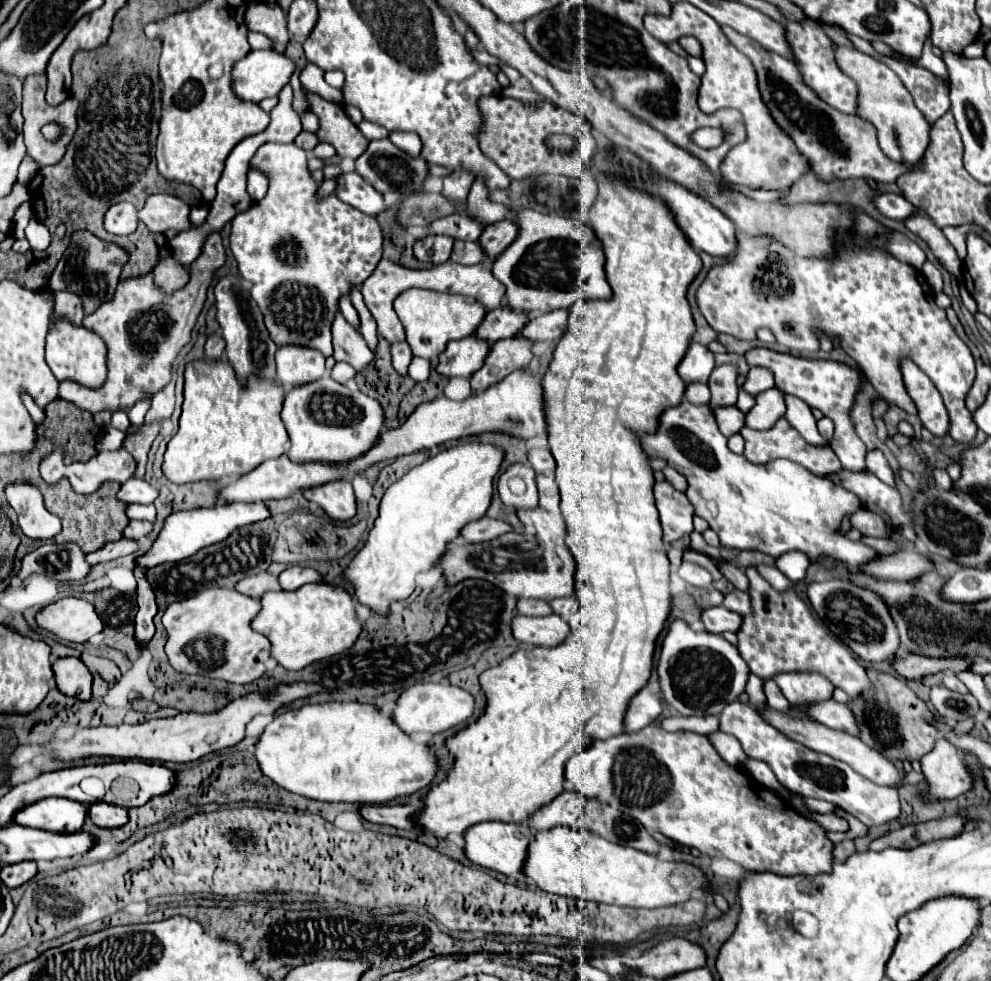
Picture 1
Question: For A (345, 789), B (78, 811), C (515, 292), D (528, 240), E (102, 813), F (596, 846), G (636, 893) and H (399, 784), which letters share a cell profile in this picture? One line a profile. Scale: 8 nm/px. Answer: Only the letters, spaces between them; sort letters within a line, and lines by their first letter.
A H
B
C D
E
F G

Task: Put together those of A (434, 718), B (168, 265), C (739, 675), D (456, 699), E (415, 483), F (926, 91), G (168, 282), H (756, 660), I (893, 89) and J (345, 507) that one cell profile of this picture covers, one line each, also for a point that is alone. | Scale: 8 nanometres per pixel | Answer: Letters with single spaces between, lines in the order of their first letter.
A D
B G
C
E
F
H
I
J

